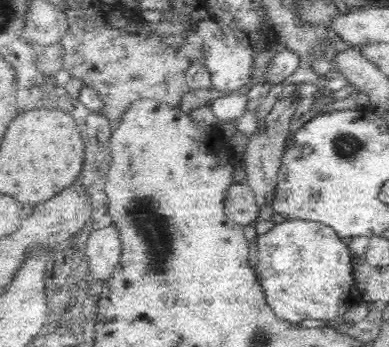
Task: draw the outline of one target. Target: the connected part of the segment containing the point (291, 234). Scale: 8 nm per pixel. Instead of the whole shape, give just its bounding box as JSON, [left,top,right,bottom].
[256,221,354,323]

